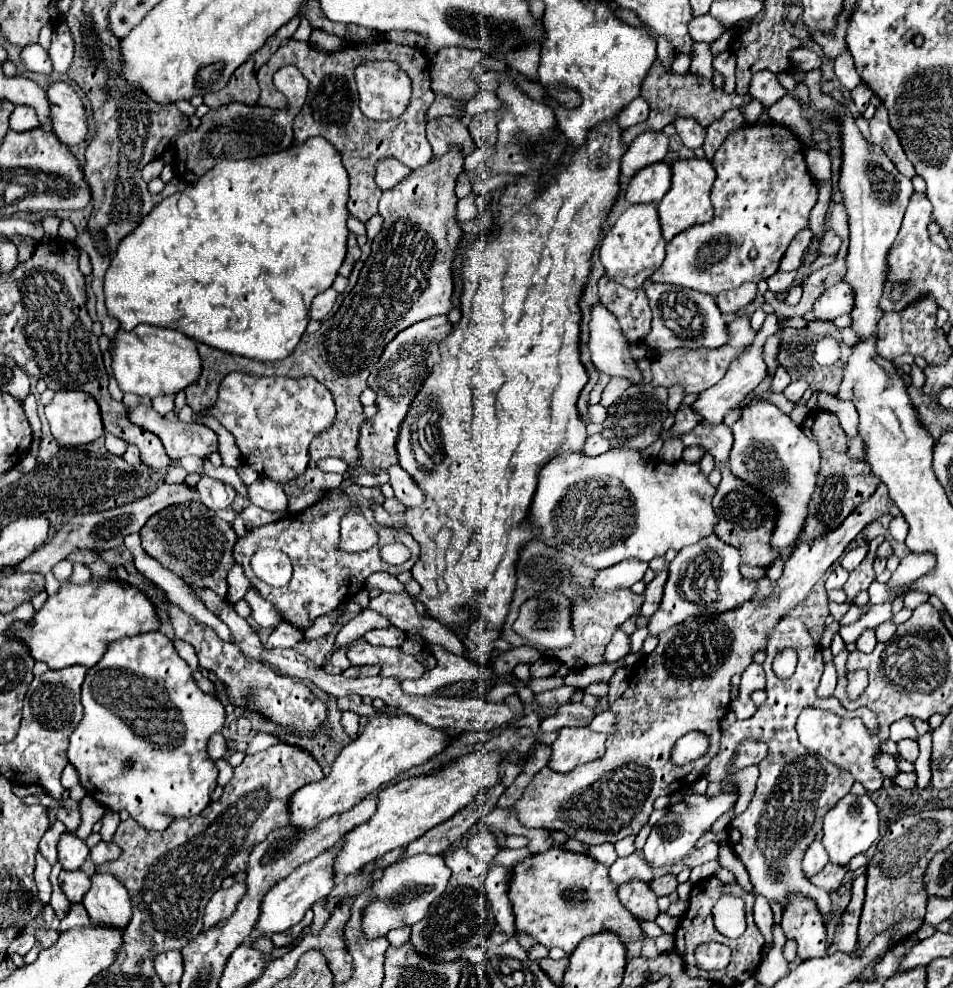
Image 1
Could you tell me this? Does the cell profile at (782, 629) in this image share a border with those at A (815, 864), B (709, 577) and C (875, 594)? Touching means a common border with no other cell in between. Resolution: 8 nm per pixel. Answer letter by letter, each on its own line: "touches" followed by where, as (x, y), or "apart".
A: touches (802, 859)
B: apart
C: apart

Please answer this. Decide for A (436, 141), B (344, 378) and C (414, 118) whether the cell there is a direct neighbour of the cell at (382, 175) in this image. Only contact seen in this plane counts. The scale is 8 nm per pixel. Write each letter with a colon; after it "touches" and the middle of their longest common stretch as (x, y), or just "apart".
A: apart
B: touches (399, 181)
C: touches (384, 158)

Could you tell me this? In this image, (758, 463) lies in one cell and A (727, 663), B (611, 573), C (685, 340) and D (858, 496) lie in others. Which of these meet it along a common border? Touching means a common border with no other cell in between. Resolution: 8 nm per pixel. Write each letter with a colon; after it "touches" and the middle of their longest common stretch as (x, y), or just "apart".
A: touches (782, 571)
B: apart
C: apart
D: touches (815, 489)

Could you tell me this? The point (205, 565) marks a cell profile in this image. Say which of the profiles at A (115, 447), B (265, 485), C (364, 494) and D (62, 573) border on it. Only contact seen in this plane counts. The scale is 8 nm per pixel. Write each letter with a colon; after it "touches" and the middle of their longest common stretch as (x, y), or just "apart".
A: apart
B: apart
C: touches (232, 551)
D: apart

